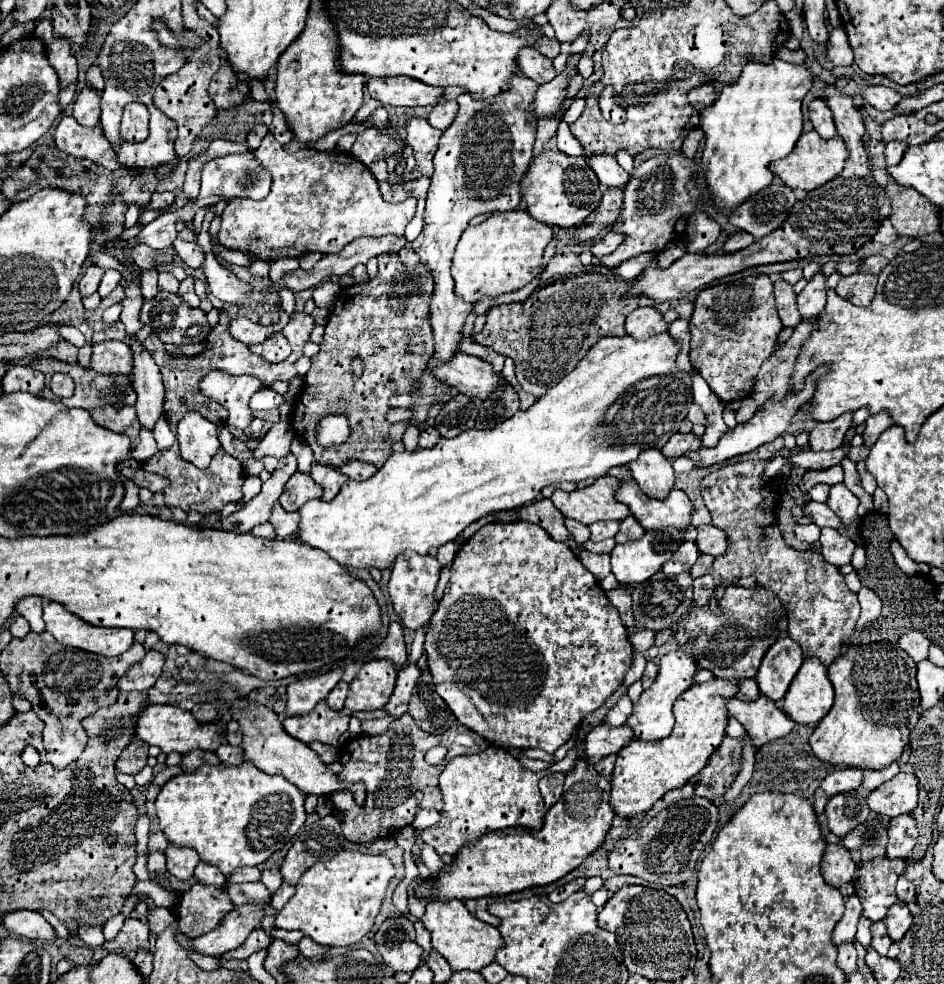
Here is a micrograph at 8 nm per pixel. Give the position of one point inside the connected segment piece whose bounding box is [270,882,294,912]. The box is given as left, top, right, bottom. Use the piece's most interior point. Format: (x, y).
(284, 893)

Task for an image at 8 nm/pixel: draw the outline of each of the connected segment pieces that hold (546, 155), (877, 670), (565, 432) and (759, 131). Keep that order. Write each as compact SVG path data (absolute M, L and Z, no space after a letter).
M544 150L542 154L534 156L530 162L530 170L522 176L520 190L522 200L528 206L528 212L540 220L548 222L550 226L560 228L572 228L578 226L590 216L602 198L600 182L594 174L594 170L588 166L586 158L582 156L568 156L560 150Z
M880 642L880 644L854 644L842 656L838 656L828 666L830 682L836 690L836 700L830 712L818 722L814 734L810 736L812 752L828 764L850 766L860 770L882 770L896 762L908 744L910 730L920 718L920 694L916 686L916 662L900 648Z
M668 332L650 336L648 340L636 340L636 338L600 338L582 358L582 362L578 362L578 366L566 374L556 386L552 386L544 396L540 396L530 408L526 410L518 410L512 418L506 418L504 422L500 422L498 426L490 428L490 430L478 430L478 428L470 428L464 430L462 434L454 436L454 438L440 438L436 442L434 448L416 448L414 452L392 452L392 456L384 462L384 466L368 480L364 482L354 482L348 480L346 486L342 486L342 490L338 492L338 496L330 502L324 500L310 500L300 508L300 526L298 526L298 536L304 544L320 548L324 552L328 552L338 564L342 566L354 566L354 568L390 568L394 558L398 554L402 554L404 550L414 550L418 554L428 554L430 548L438 548L450 540L456 540L458 534L462 534L462 530L466 526L470 526L472 522L476 522L478 518L486 516L486 514L494 514L500 510L514 510L518 506L526 506L530 504L544 486L548 484L556 484L556 482L580 482L580 480L588 480L588 478L602 478L608 474L610 468L620 466L620 464L630 464L632 460L638 458L638 454L642 450L648 448L662 448L670 436L674 432L678 432L680 422L686 418L688 408L692 404L692 380L688 372L682 372L674 366L678 354L678 344L670 338Z
M780 58L770 64L748 62L734 84L726 84L720 98L700 114L706 134L702 174L714 208L736 210L750 194L764 190L774 180L768 164L788 156L802 132L802 98L812 86L812 72Z

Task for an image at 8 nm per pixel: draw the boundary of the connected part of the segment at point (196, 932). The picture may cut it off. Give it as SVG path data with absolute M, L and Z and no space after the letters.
M194 884L190 890L180 894L178 902L178 922L180 930L198 938L218 926L218 922L234 908L228 894L214 886Z

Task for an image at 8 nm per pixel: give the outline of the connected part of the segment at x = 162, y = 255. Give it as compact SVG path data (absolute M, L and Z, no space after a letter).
M138 244L138 246L132 250L132 256L134 256L136 264L138 264L142 270L150 270L150 268L156 268L158 262L172 262L174 250L152 250L152 248L146 246L146 244Z

